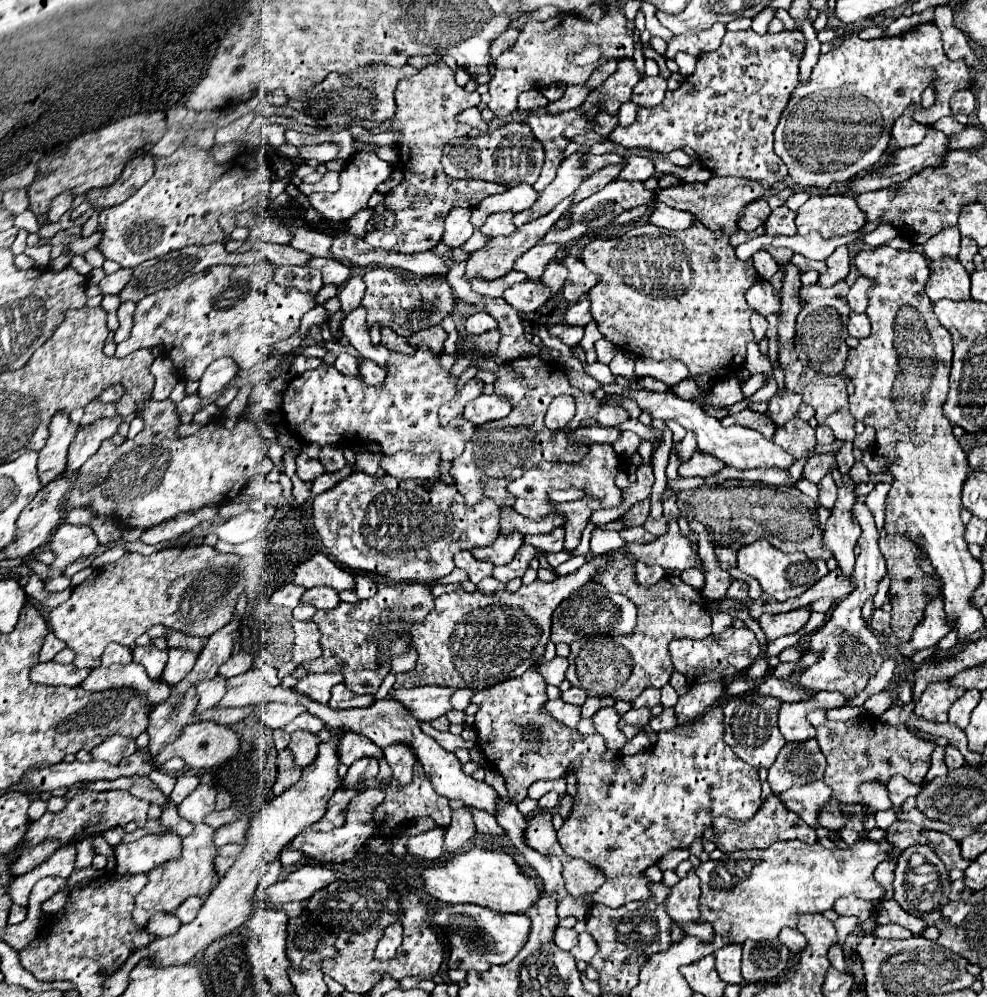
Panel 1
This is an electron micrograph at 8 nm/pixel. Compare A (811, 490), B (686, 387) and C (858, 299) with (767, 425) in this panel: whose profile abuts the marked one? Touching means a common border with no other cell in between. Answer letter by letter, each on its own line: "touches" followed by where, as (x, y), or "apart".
A: apart
B: apart
C: apart

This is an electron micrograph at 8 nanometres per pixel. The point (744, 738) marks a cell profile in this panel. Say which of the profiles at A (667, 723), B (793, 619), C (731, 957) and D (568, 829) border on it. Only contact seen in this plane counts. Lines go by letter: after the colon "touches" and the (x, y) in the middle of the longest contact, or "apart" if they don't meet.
A: apart
B: apart
C: apart
D: touches (732, 747)

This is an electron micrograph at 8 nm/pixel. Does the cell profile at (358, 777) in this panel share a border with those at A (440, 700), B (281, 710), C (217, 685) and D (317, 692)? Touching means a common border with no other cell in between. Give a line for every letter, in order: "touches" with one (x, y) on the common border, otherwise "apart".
A: apart
B: apart
C: apart
D: apart

